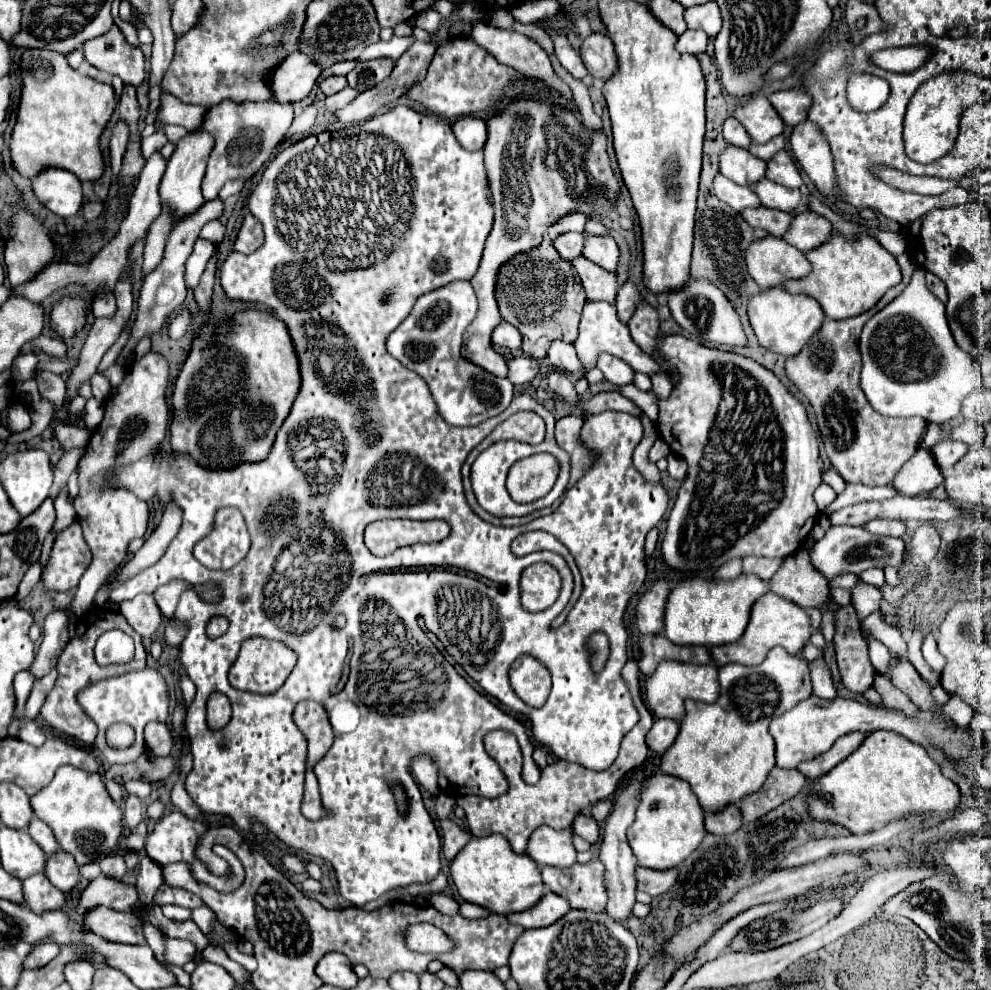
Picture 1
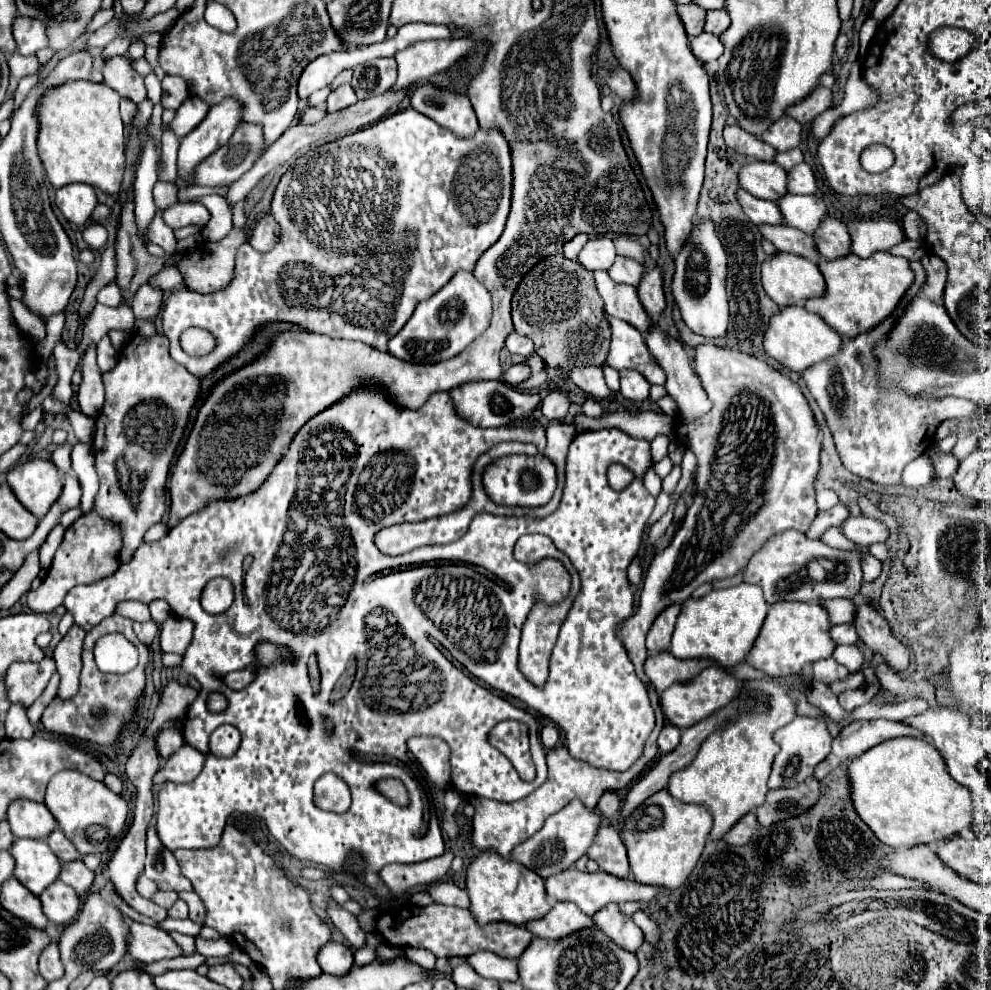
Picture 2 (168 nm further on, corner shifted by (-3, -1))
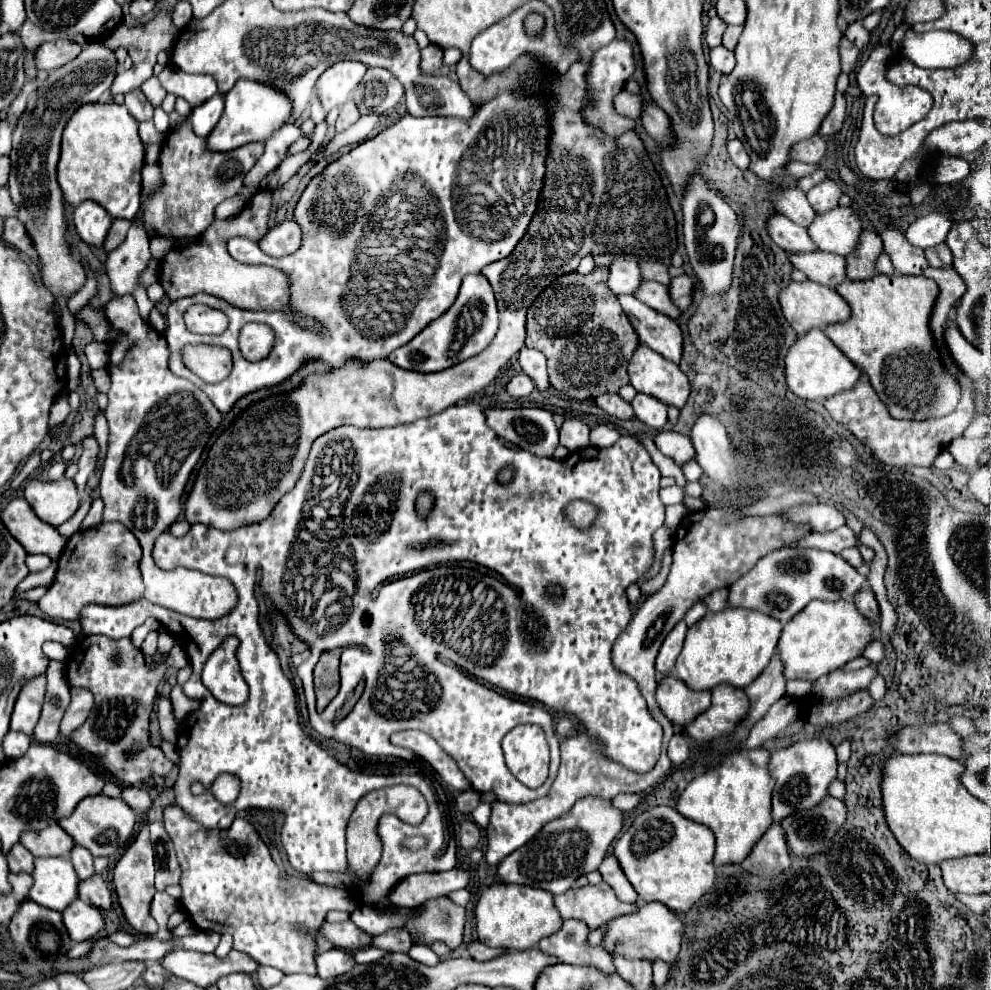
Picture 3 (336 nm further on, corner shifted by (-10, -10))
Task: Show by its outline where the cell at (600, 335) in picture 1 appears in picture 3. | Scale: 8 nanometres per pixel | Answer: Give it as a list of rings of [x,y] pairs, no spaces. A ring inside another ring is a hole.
[[[644,344],[634,352],[628,374],[630,384],[636,388],[636,392],[654,396],[678,410],[686,404],[692,390],[688,376],[674,362],[662,358],[658,352],[650,350]]]

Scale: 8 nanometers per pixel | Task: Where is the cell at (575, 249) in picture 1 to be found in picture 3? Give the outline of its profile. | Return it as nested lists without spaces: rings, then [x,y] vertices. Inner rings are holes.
[[[616,258],[610,264],[610,278],[608,286],[610,290],[618,294],[634,294],[642,286],[644,278],[640,272],[640,266],[636,260],[626,260],[626,258]]]

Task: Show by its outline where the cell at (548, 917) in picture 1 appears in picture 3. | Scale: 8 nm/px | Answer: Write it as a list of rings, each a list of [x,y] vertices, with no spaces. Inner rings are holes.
[[[564,920],[562,928],[544,938],[538,948],[544,950],[546,954],[558,956],[566,964],[576,964],[576,966],[592,966],[600,970],[602,974],[614,974],[616,968],[612,966],[612,956],[604,952],[600,946],[588,946],[586,936],[588,936],[588,926],[584,926],[578,920]]]

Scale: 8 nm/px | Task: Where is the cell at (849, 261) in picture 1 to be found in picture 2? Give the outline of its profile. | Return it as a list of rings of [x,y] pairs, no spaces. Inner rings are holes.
[[[877,251],[867,259],[853,253],[849,253],[849,257],[839,257],[837,261],[821,259],[819,269],[825,277],[825,297],[805,301],[805,309],[819,313],[843,337],[855,337],[869,331],[873,325],[891,315],[905,289],[913,283],[909,261],[903,257],[893,257],[887,251]]]

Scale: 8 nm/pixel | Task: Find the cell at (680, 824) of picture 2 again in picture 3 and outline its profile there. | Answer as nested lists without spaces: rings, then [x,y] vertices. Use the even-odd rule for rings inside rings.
[[[656,806],[640,814],[634,824],[620,836],[614,844],[614,856],[626,874],[628,882],[638,892],[638,898],[644,902],[664,902],[672,912],[688,912],[716,882],[716,870],[712,864],[714,858],[714,838],[712,830],[684,818],[670,806]]]

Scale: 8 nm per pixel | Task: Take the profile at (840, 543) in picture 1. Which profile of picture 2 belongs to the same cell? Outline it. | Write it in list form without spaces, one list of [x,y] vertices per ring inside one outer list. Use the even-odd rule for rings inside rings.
[[[785,531],[771,537],[765,547],[761,547],[745,567],[745,581],[757,583],[763,587],[765,601],[807,601],[817,603],[819,599],[833,599],[833,597],[847,597],[853,599],[861,589],[861,551],[843,551],[831,549],[823,541],[811,541],[803,533]],[[815,565],[821,567],[823,577],[811,571]]]

